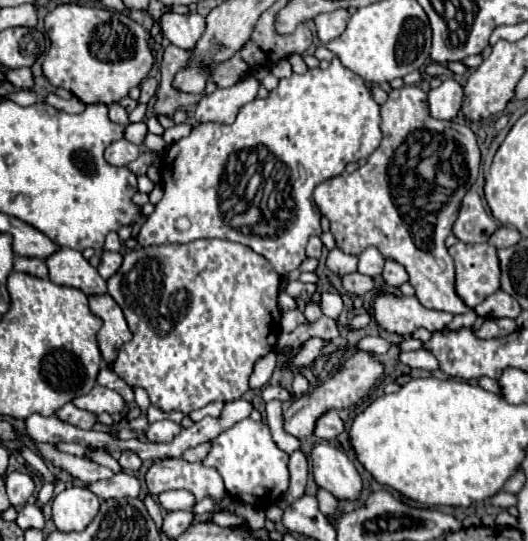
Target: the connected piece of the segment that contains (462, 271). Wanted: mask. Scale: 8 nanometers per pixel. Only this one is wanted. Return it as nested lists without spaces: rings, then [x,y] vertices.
[[[459,241],[457,245],[449,247],[449,253],[455,259],[457,271],[455,291],[469,309],[499,289],[501,269],[495,247],[489,243],[469,245]]]

